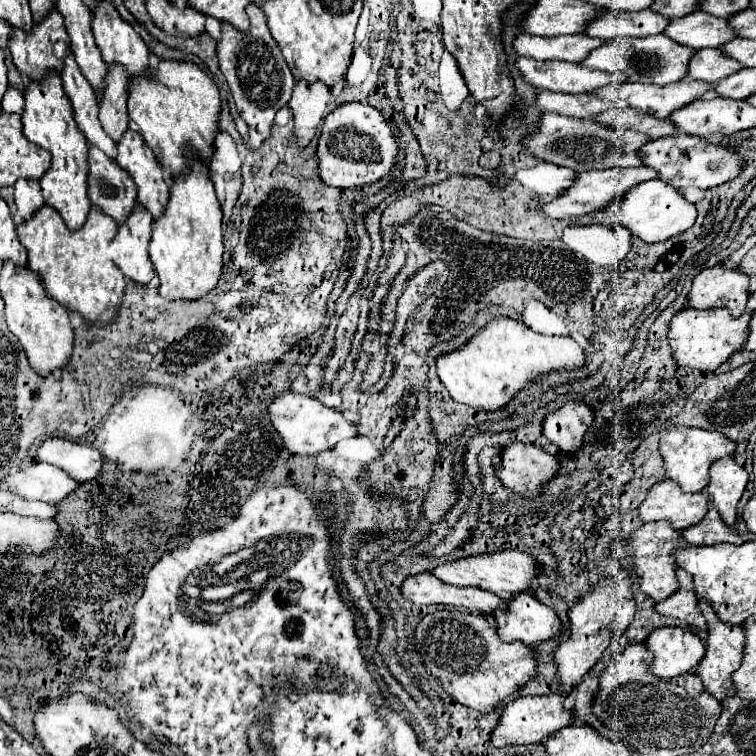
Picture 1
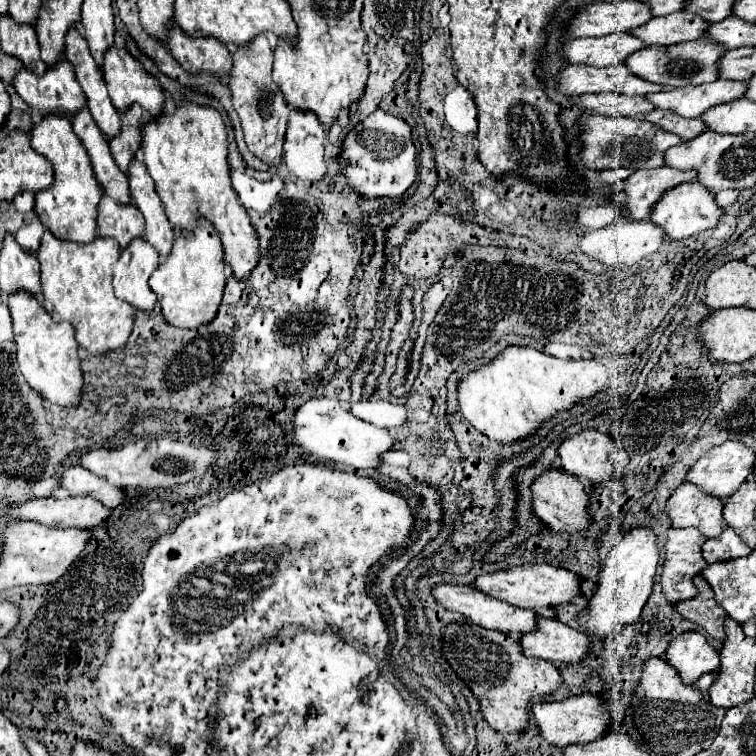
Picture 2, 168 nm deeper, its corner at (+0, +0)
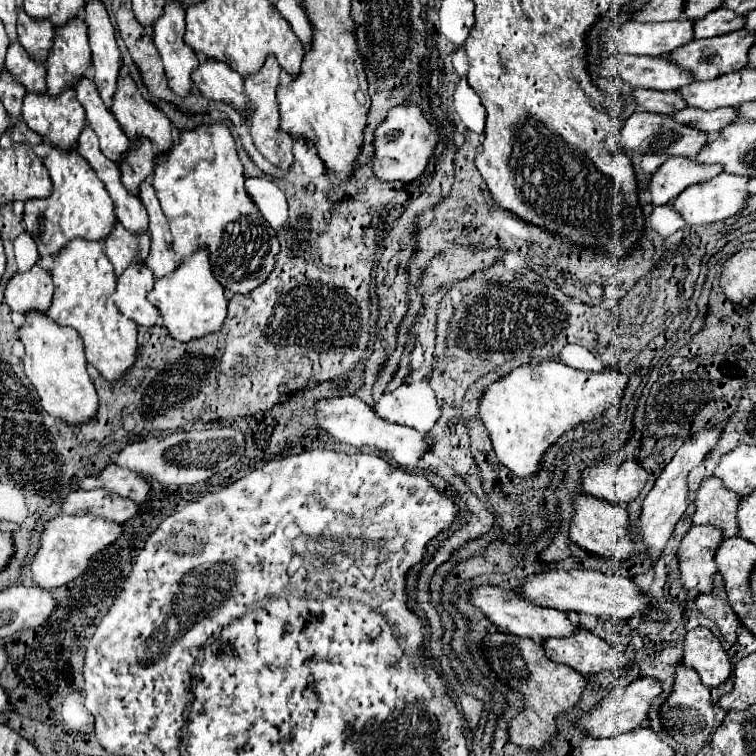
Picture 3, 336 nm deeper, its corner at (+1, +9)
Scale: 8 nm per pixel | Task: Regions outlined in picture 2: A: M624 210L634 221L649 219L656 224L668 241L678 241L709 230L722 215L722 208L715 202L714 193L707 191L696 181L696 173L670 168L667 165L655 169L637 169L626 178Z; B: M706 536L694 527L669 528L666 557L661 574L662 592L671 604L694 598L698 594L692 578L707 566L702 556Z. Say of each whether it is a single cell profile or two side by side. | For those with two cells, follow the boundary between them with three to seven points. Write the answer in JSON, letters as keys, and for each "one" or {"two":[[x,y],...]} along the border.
{"A":{"two":[[695,181],[682,181],[666,189],[651,206],[647,214],[648,218]]},"B":"one"}

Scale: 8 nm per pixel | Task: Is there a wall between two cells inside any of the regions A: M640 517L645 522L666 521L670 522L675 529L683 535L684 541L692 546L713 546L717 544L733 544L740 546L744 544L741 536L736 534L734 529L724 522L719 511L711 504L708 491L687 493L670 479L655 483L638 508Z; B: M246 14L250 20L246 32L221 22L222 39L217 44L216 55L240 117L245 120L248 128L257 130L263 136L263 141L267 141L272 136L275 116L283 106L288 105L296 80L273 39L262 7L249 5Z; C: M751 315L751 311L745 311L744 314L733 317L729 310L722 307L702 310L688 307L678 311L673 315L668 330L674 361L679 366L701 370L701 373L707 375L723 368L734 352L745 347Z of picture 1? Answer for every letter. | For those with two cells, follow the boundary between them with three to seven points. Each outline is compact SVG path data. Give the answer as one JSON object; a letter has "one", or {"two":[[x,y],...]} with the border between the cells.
{"A":{"two":[[711,504],[701,520],[680,531]]},"B":"one","C":"one"}

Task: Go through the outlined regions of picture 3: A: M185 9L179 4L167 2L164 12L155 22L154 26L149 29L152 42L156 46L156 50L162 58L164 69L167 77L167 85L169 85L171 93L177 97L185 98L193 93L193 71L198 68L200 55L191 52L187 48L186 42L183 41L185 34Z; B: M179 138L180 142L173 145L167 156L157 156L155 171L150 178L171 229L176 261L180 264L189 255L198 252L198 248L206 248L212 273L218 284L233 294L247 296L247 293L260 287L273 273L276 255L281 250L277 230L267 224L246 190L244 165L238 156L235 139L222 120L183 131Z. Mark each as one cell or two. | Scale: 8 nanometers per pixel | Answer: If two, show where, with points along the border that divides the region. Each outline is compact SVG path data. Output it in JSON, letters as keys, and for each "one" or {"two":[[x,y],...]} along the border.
{"A":"one","B":"one"}

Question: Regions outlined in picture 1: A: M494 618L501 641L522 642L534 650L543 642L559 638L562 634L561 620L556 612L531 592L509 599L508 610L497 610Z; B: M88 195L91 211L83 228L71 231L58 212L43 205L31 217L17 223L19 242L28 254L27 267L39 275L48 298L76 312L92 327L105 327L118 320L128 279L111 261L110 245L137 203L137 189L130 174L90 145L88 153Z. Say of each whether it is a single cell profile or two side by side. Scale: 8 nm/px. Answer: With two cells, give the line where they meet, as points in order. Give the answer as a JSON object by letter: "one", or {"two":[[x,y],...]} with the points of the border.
{"A":"one","B":{"two":[[92,206],[100,209],[120,226]]}}

